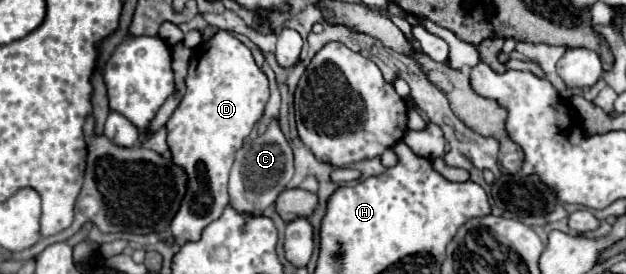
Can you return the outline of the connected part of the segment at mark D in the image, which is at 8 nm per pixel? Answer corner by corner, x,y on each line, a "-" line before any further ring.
218,31
194,49
186,87
186,95
166,123
172,163
186,173
186,197
170,223
178,245
200,239
202,229
222,215
228,205
228,175
234,155
262,117
270,97
268,79
256,67
250,49
228,31

